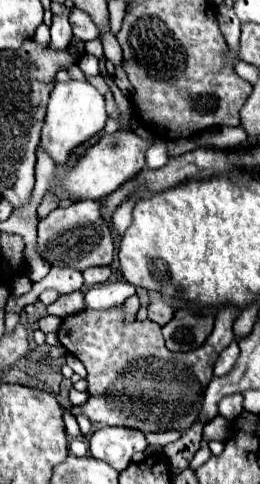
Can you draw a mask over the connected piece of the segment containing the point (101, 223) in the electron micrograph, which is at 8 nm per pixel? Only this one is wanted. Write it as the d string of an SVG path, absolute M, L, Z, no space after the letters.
M86 200L74 202L66 208L54 208L46 218L38 222L38 250L44 260L52 266L66 266L76 270L86 270L92 266L110 266L114 240L108 222L100 214L100 204Z

